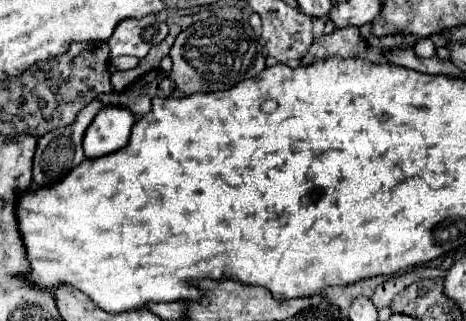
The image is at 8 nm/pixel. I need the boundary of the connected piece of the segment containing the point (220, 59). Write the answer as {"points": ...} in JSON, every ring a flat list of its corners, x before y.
{"points":[[216,16,184,28,170,50,170,58,174,62,170,80,176,82,182,96,228,90,242,80,256,78,266,68,264,44,256,30,250,24,222,20]]}

